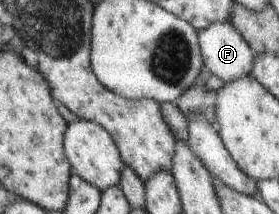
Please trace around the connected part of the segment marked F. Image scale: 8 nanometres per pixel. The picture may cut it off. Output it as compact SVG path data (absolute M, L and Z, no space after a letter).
M231 22L211 24L207 30L201 30L198 42L204 66L223 82L233 82L252 74L254 52Z

